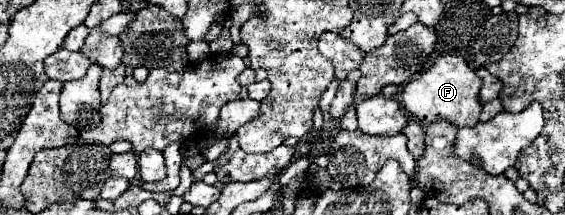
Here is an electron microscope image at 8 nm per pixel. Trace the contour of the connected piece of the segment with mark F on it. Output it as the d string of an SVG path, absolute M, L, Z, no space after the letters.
M441 55L429 69L419 73L415 81L407 83L401 89L399 99L413 117L417 117L419 121L427 119L427 125L443 119L457 127L475 127L479 123L479 115L483 109L479 99L479 89L481 89L481 79L465 63L463 57Z

